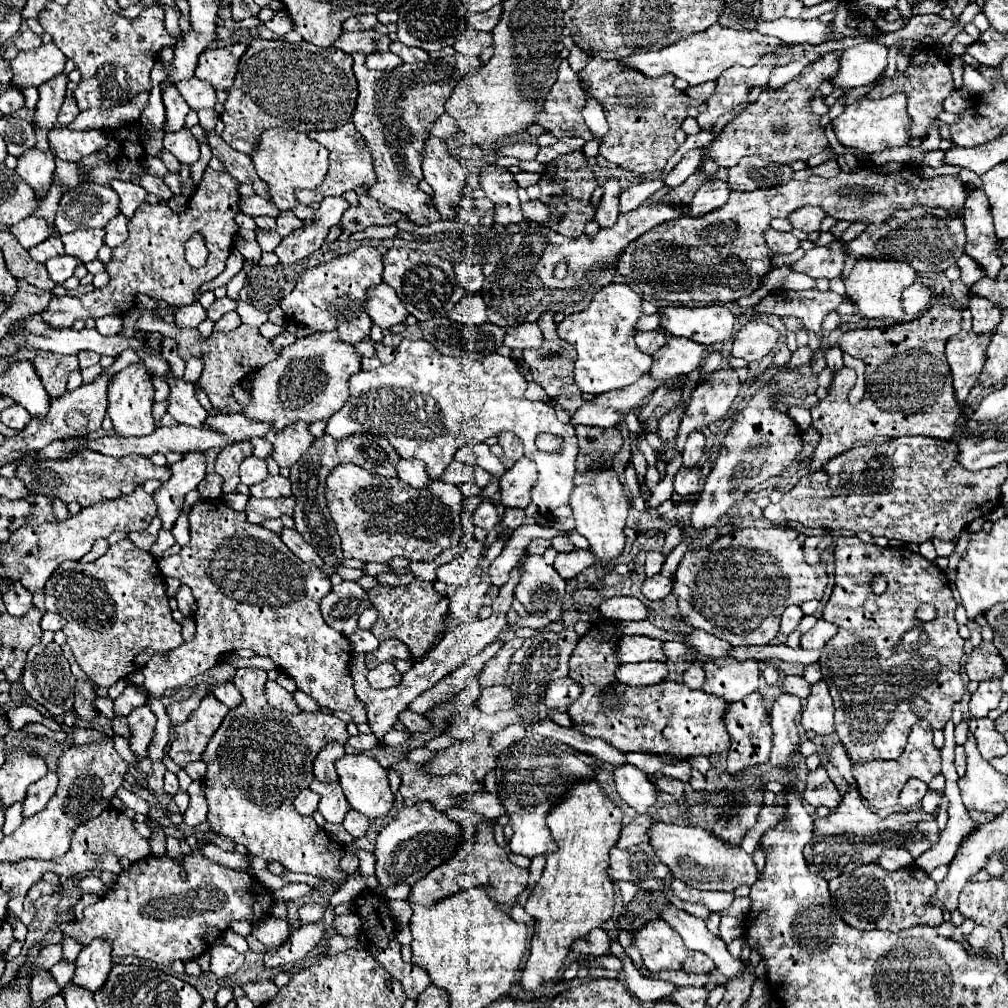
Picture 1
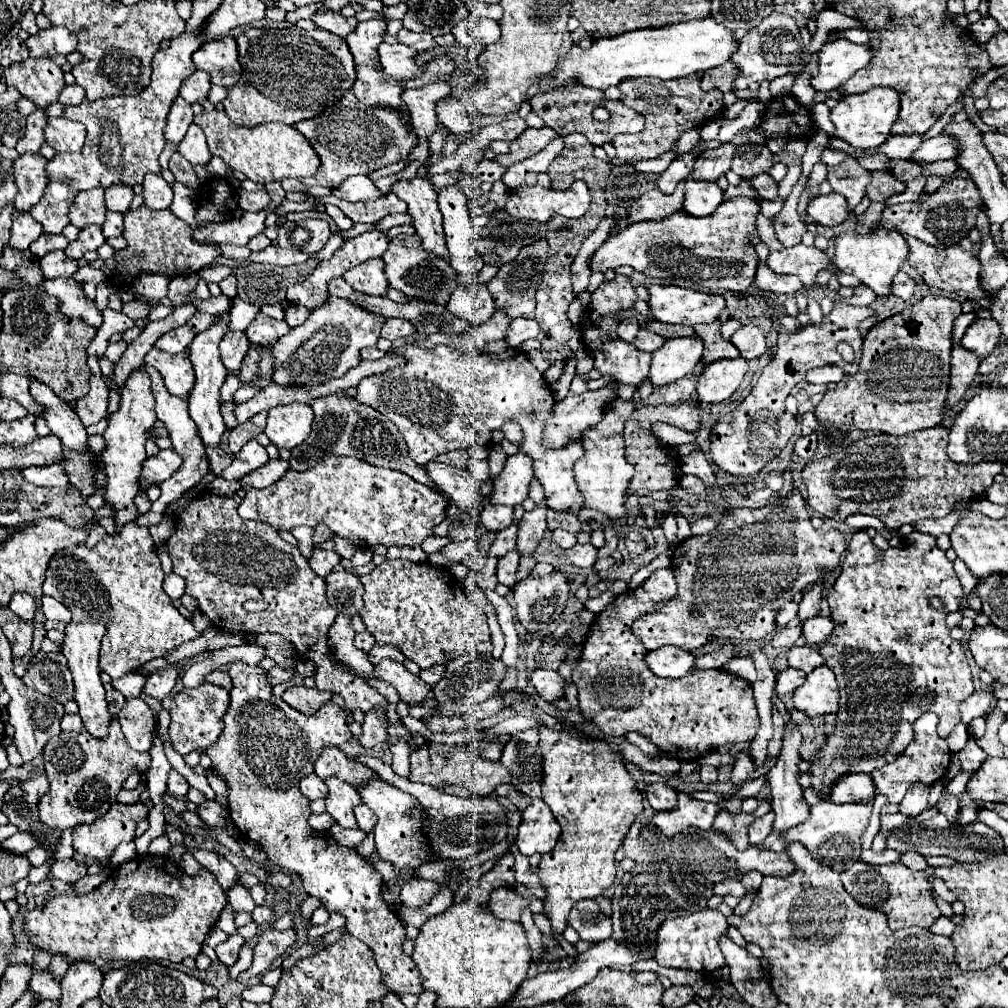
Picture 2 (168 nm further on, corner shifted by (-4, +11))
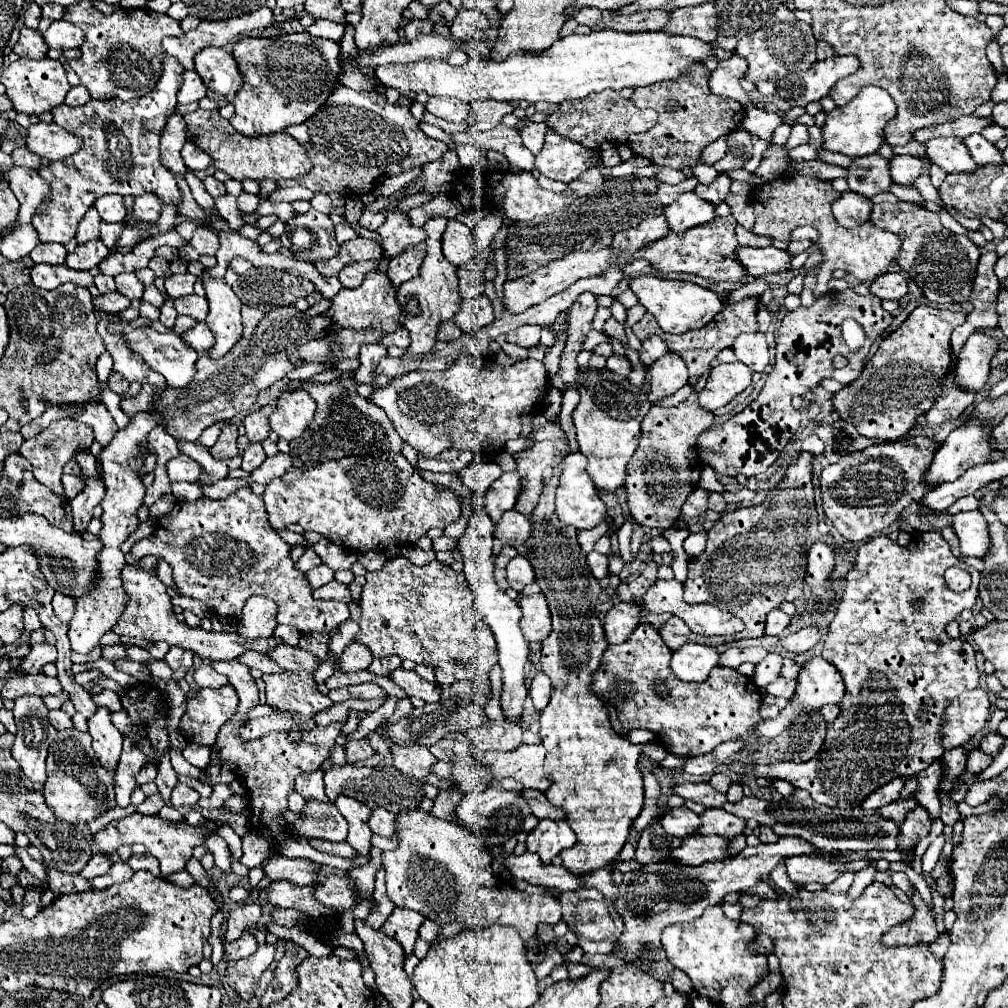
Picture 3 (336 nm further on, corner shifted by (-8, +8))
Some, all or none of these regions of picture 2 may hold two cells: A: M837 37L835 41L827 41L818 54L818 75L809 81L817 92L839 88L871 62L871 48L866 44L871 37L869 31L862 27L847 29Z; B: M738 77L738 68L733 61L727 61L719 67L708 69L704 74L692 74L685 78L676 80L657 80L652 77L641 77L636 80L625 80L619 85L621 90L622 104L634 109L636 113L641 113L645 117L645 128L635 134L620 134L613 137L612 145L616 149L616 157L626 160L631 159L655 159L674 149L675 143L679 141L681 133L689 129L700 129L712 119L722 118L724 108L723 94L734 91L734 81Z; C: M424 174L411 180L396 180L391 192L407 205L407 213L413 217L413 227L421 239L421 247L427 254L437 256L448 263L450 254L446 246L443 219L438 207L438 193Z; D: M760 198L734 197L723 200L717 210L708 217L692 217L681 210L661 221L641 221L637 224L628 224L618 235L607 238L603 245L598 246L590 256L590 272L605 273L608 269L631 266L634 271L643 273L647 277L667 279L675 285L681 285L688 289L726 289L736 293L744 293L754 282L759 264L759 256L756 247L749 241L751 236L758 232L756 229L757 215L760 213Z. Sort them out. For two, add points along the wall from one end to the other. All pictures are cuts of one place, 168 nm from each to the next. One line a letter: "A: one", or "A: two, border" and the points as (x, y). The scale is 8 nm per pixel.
A: two, border (838, 38), (847, 38), (852, 42), (865, 44)
B: two, border (701, 75), (699, 85), (703, 89), (717, 89), (723, 93)
C: one
D: one

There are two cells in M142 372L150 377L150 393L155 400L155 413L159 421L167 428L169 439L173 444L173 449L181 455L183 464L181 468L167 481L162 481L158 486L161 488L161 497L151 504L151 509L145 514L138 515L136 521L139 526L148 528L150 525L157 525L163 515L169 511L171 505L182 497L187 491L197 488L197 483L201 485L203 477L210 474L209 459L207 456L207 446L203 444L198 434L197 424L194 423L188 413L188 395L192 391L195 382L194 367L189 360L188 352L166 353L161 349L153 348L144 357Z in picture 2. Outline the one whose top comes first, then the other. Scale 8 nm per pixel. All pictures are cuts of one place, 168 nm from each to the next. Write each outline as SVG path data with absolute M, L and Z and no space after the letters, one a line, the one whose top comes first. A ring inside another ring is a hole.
M153 348L145 355L144 364L161 372L170 395L188 400L195 382L194 367L189 360L188 352L172 354Z
M144 364L142 366L142 372L146 373L146 376L150 377L150 393L155 400L155 413L159 421L163 421L163 424L167 428L169 433L169 439L173 444L173 449L181 455L183 464L181 468L172 475L167 481L162 481L158 486L161 488L161 497L151 504L151 509L145 514L138 515L136 521L139 526L148 528L150 525L157 525L163 518L163 515L169 511L171 505L182 497L182 494L187 491L197 488L197 483L201 485L203 477L210 474L209 459L207 456L207 446L203 444L200 435L198 434L197 424L194 423L188 413L188 400L185 398L177 397L176 395L170 395L165 385L161 372L157 371L152 366Z

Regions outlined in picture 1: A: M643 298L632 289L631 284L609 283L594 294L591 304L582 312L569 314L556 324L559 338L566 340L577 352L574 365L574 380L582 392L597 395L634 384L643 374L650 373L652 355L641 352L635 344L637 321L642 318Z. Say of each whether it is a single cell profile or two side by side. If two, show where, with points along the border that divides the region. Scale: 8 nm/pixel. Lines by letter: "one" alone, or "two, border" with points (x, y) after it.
A: one

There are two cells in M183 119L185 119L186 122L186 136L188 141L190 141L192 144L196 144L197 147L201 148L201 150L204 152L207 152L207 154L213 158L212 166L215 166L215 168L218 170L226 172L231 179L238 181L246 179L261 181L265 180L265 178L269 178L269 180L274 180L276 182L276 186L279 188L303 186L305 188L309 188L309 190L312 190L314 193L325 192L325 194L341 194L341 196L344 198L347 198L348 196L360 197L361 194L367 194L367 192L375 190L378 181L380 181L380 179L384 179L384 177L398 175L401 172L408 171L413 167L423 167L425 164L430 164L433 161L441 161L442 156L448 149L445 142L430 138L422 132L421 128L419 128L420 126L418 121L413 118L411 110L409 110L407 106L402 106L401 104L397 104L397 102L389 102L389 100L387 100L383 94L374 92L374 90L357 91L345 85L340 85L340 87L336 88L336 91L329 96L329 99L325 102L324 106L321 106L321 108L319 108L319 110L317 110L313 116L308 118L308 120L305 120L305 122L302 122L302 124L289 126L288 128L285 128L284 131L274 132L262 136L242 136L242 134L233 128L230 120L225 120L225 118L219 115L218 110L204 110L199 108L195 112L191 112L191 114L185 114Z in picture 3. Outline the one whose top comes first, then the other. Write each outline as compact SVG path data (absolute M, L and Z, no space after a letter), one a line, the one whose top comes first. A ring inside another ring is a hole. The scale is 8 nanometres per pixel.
M340 85L308 120L284 129L305 148L313 170L299 178L278 180L276 186L303 186L314 193L360 197L375 190L378 181L384 177L442 160L448 146L426 136L419 127L407 106L389 102L374 90L357 91Z
M202 108L197 109L191 114L185 114L183 116L186 122L186 136L188 141L192 144L196 144L197 147L201 148L204 152L207 152L211 158L213 158L212 166L215 166L216 169L226 172L231 179L238 181L252 179L256 181L265 180L274 180L277 182L281 179L295 179L308 174L313 170L313 163L309 159L309 155L305 151L305 148L290 136L285 131L274 132L271 134L266 134L257 137L248 137L242 136L233 126L231 121L223 118L219 115L218 110L204 110Z

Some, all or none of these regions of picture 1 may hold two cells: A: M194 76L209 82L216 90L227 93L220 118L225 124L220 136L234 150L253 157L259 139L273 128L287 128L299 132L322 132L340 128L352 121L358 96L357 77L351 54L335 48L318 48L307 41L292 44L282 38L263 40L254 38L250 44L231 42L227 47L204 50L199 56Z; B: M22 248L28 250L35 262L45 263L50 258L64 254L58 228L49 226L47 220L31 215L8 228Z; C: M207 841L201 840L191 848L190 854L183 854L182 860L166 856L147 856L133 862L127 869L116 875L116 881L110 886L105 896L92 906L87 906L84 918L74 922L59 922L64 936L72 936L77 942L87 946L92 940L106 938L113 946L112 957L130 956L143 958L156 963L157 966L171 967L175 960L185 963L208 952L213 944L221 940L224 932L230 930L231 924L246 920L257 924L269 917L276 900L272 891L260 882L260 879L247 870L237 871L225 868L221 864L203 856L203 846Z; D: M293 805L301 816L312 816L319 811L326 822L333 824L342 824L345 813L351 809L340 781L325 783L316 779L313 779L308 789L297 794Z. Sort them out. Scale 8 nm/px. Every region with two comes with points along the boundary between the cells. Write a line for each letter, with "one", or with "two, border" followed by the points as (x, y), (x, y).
A: two, border (248, 45), (240, 57), (232, 85), (227, 91)
B: two, border (59, 235), (51, 235), (28, 250)
C: one
D: two, border (308, 789), (314, 791), (319, 796), (318, 810)

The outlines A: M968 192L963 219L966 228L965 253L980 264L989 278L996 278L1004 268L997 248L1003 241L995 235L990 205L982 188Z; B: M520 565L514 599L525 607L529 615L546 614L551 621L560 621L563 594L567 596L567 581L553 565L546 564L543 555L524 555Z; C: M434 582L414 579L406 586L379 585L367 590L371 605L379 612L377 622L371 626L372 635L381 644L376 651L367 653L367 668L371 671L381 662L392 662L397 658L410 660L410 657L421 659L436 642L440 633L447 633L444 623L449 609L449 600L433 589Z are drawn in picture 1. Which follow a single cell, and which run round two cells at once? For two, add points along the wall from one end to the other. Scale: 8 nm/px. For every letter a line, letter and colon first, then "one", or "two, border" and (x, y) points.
A: one
B: one
C: two, border (381, 641), (393, 637), (400, 639), (408, 648), (411, 656)

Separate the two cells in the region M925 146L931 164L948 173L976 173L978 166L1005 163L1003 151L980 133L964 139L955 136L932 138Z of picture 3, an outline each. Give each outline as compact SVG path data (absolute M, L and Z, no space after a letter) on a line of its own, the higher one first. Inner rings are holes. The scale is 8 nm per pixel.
M980 133L966 136L966 148L969 148L970 156L978 166L986 166L988 164L998 165L1005 163L1003 159L1003 151L997 146L983 138Z
M955 136L932 138L927 143L926 155L931 164L939 166L948 173L976 173L978 164L970 156L965 139Z

